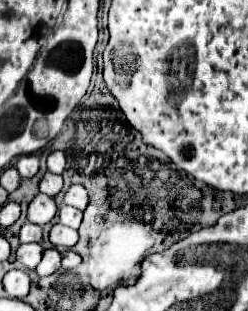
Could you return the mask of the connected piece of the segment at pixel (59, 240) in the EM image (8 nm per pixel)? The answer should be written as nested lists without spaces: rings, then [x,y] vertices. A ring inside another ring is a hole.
[[[56,223],[56,225],[50,229],[50,243],[52,243],[54,247],[72,249],[72,247],[78,243],[78,231],[68,229],[68,227]]]

